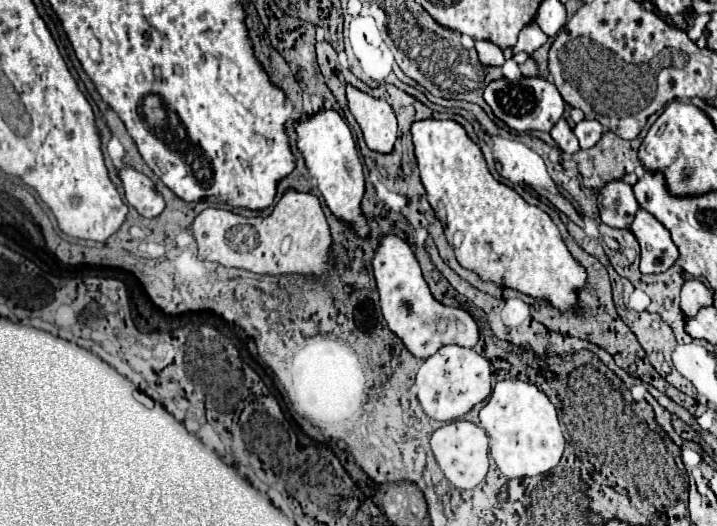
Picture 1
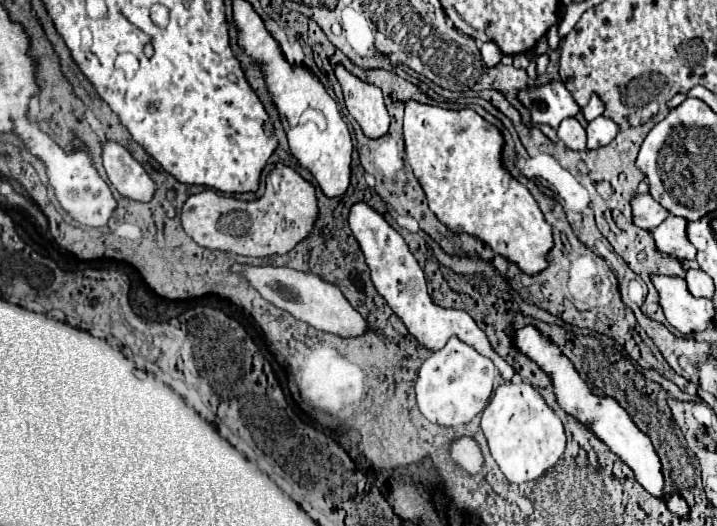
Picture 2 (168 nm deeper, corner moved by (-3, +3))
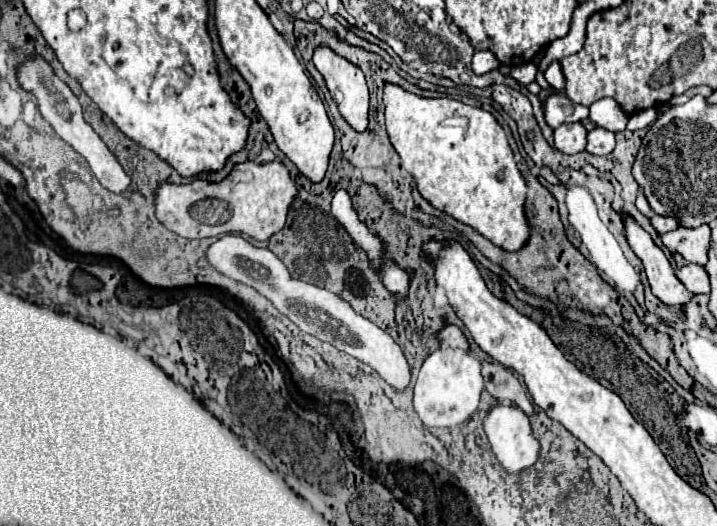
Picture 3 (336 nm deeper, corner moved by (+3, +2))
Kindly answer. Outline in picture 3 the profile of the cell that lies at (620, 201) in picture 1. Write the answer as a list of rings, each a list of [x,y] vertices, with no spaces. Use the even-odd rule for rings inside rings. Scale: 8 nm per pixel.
[[[651,216],[649,220],[659,234],[665,234],[669,230],[677,230],[677,226],[679,226],[679,222],[675,218],[669,218],[669,216]]]

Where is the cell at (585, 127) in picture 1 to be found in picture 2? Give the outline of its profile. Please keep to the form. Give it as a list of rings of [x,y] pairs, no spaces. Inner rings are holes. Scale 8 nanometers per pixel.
[[[597,117],[597,119],[589,121],[589,125],[587,125],[587,149],[597,149],[597,147],[611,143],[615,139],[617,131],[619,131],[619,127],[607,117]]]

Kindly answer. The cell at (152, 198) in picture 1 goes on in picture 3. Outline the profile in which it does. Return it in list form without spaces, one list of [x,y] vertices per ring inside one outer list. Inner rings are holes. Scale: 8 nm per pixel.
[[[29,56],[25,58],[19,66],[17,66],[17,82],[25,92],[31,92],[39,104],[39,112],[41,116],[53,126],[53,130],[57,132],[57,136],[67,142],[77,154],[81,154],[91,172],[95,174],[95,178],[111,192],[123,192],[129,184],[131,178],[125,174],[125,170],[121,168],[121,164],[117,162],[117,158],[113,156],[113,152],[103,144],[103,140],[95,134],[95,130],[85,122],[83,118],[83,108],[79,104],[79,100],[75,98],[75,94],[69,90],[69,86],[65,82],[61,82],[53,68],[49,66],[49,62],[45,62],[41,56]]]

